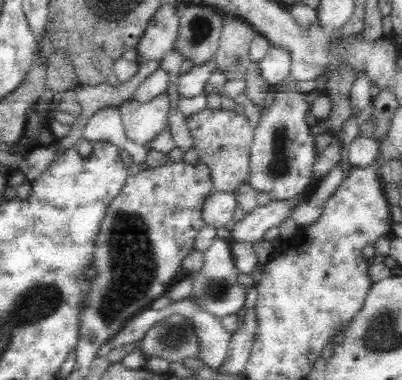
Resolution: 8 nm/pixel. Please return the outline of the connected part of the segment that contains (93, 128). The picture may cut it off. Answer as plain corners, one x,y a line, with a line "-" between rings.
107,106
102,110
97,110
91,119
87,121
84,128
84,137
89,141
108,141
118,145
131,155
134,164
145,162
148,148
139,146
134,141
126,137
126,130
122,123
121,110
119,106

